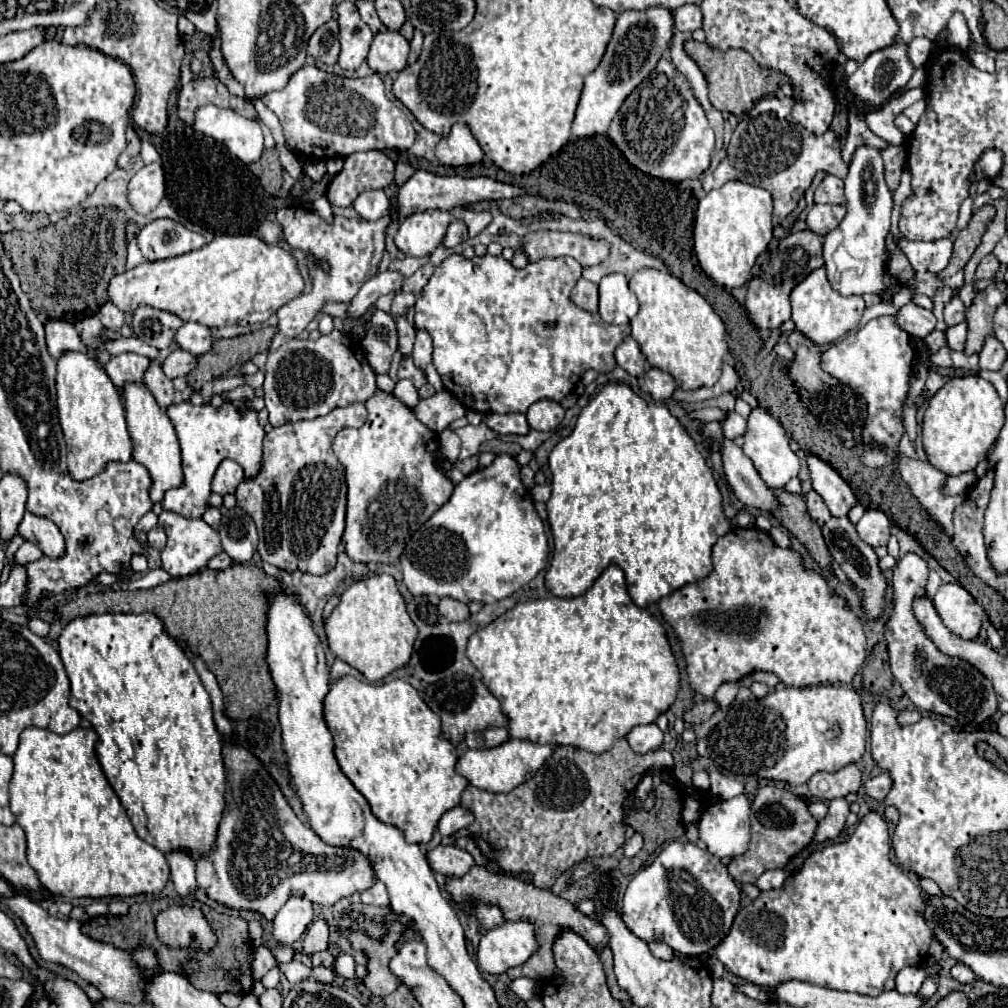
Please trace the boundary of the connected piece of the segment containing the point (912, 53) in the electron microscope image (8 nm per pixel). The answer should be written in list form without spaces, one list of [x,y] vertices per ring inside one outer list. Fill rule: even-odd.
[[[917,37],[917,39],[913,39],[909,43],[909,61],[913,61],[915,69],[925,65],[925,61],[927,61],[927,57],[931,53],[931,47],[933,47],[933,43],[929,39],[925,39],[925,37]]]

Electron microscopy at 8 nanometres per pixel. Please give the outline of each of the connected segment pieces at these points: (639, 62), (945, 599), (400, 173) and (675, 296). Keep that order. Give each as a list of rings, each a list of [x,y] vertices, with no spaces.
[[[653,7],[647,11],[625,11],[617,17],[613,37],[607,45],[607,51],[599,67],[591,75],[585,77],[583,93],[581,93],[573,127],[571,127],[571,133],[575,137],[593,137],[609,129],[625,97],[653,71],[657,61],[669,47],[671,27],[673,27],[671,11],[661,9],[661,7]]]
[[[945,583],[937,589],[933,605],[943,625],[961,639],[975,639],[983,621],[983,607],[959,585]]]
[[[397,163],[397,167],[395,167],[395,183],[397,185],[403,185],[411,175],[413,175],[413,167],[411,165],[407,165],[407,163]]]
[[[657,269],[637,271],[629,279],[629,289],[641,305],[639,313],[631,319],[631,337],[639,343],[649,365],[675,375],[681,389],[715,385],[727,353],[727,333],[711,305],[675,275]]]

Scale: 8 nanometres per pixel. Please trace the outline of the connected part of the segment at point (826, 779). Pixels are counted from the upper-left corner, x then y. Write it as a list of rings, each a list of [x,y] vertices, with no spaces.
[[[849,763],[835,773],[815,773],[807,785],[815,797],[831,801],[857,791],[861,785],[861,771],[855,763]]]

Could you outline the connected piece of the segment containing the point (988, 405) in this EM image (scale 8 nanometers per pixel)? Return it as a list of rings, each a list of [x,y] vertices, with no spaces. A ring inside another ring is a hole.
[[[979,375],[949,379],[929,401],[923,417],[923,449],[943,475],[973,471],[983,461],[1003,427],[1003,405],[989,381]]]

